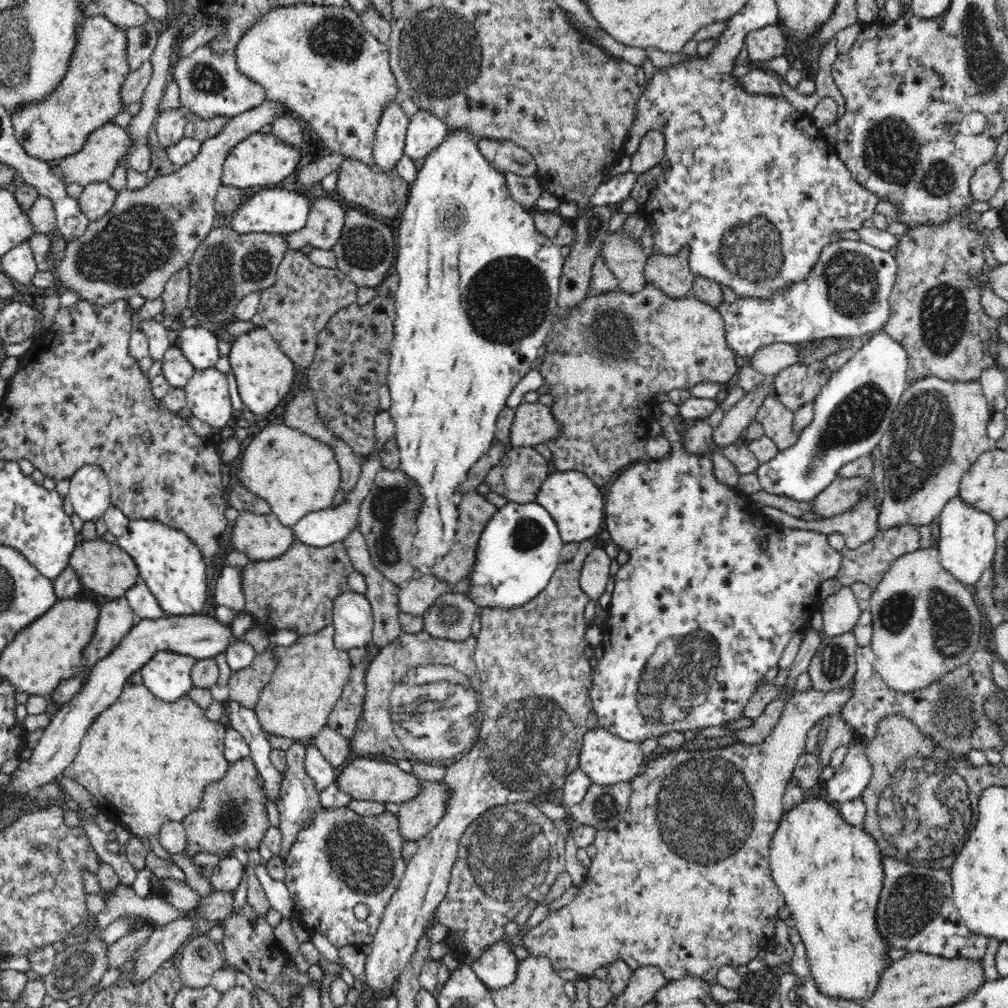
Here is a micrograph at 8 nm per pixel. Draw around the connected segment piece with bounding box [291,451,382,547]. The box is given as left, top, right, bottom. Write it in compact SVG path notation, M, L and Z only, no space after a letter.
M372 452L363 458L361 474L358 483L354 489L346 494L345 499L338 505L330 506L329 508L310 512L306 514L295 526L292 526L294 538L296 541L303 542L308 546L327 547L335 542L343 542L343 540L352 532L360 530L360 508L362 501L368 498L377 473L382 470L379 464L379 452Z

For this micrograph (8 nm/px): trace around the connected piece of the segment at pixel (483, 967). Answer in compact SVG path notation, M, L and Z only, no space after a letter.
M504 940L494 943L478 959L469 962L472 971L489 992L498 992L516 979L518 960Z

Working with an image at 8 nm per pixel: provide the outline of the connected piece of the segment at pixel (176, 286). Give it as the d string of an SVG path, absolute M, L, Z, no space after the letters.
M188 268L179 270L176 274L170 277L170 280L166 282L163 293L161 294L162 303L164 303L164 308L162 308L162 315L164 318L172 317L178 318L180 311L184 310L187 306L187 300L189 297L190 290L190 277L188 277Z

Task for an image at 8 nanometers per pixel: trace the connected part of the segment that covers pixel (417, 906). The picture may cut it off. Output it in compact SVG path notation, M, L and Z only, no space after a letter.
M589 540L580 546L572 560L560 563L546 586L534 600L517 609L485 608L480 617L481 631L476 638L473 659L481 680L482 729L477 743L456 759L446 762L444 782L449 788L446 814L430 832L419 839L418 852L407 862L399 887L386 905L380 927L367 949L366 979L359 985L370 989L373 1000L387 998L395 990L398 978L418 947L430 916L448 890L456 862L458 842L466 828L489 808L508 802L531 801L540 793L560 788L566 777L578 769L578 756L583 736L589 730L586 720L593 709L590 691L593 673L586 656L584 607L589 601L579 584L582 562L594 544Z

